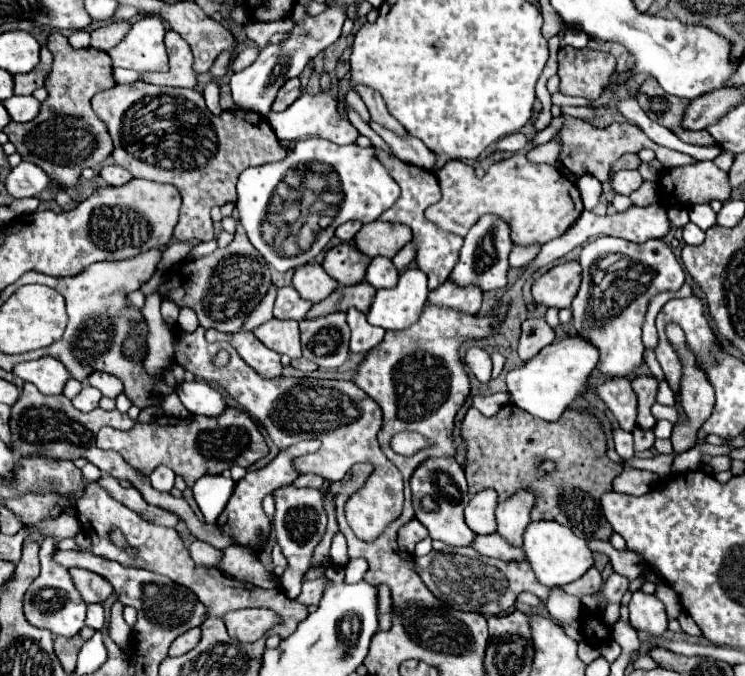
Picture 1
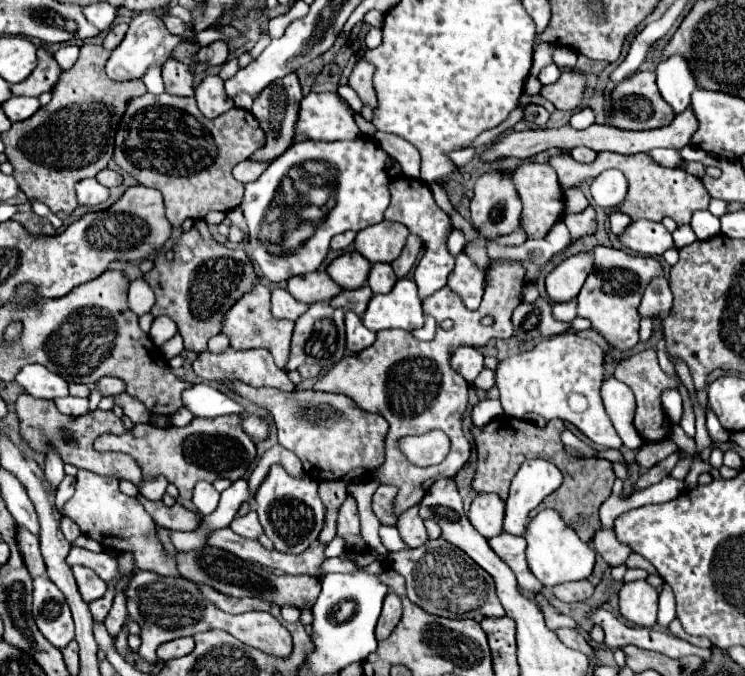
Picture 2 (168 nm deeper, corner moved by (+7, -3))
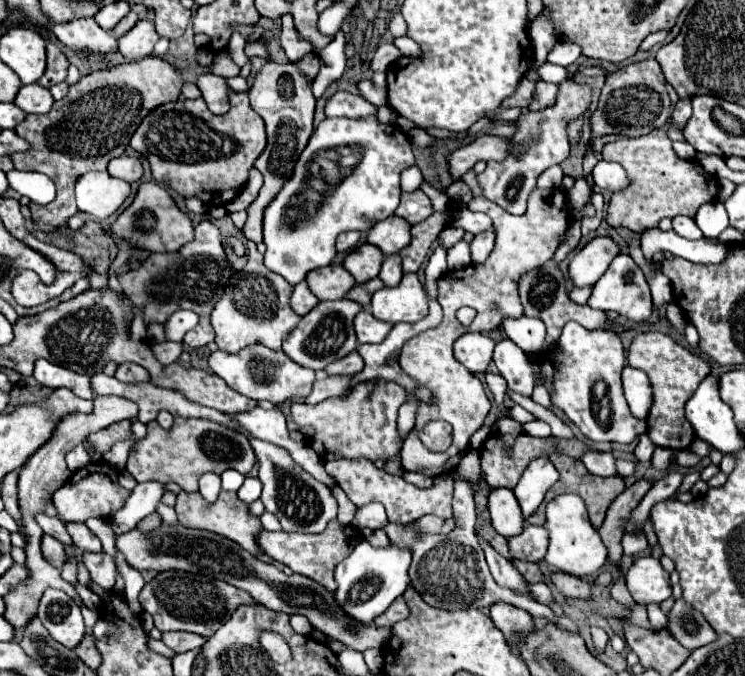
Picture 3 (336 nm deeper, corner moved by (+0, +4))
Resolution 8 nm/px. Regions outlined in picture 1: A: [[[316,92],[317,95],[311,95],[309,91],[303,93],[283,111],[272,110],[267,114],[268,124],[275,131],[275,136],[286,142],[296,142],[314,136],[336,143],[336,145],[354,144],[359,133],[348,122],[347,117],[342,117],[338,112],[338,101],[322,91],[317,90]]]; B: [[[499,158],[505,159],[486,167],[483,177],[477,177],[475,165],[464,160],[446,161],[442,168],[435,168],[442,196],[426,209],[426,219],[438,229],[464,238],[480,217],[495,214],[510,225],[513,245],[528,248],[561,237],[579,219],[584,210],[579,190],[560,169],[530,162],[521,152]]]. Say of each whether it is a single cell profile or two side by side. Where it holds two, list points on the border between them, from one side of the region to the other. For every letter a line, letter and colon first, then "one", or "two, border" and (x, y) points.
A: one
B: one

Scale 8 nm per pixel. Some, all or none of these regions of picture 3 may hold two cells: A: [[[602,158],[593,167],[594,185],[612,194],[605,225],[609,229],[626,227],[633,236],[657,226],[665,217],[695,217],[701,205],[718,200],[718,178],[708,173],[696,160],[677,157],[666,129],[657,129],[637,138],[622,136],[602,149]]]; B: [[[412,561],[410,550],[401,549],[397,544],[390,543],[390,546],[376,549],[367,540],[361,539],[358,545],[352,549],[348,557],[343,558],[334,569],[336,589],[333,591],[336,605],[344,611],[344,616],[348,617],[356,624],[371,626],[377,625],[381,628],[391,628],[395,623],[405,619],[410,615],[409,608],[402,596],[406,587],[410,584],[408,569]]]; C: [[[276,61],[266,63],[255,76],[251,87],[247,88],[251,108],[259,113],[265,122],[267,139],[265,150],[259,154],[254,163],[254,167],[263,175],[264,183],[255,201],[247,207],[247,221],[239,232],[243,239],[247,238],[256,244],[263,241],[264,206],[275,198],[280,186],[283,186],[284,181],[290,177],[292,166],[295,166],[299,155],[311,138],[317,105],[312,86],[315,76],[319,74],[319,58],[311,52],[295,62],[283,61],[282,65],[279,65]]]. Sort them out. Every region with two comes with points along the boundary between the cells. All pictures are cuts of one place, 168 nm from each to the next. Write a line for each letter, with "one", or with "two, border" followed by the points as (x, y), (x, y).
A: two, border (603, 160), (618, 162), (626, 170), (629, 178), (629, 183), (625, 188), (612, 194)
B: two, border (401, 596), (399, 595), (386, 611), (374, 620), (374, 623)
C: one

